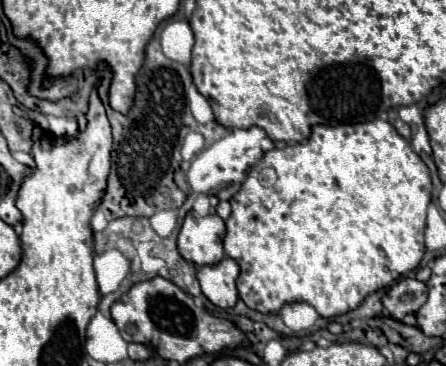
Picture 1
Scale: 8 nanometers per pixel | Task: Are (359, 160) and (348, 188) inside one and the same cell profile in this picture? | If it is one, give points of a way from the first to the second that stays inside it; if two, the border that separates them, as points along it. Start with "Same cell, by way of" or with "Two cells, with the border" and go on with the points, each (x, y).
Same cell, by way of (352, 173)

